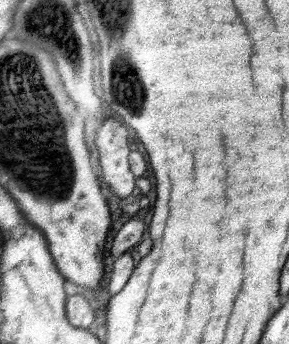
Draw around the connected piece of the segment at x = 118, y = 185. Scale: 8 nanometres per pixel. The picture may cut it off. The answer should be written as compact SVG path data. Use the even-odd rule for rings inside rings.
M108 116L108 120L98 129L95 139L102 166L100 178L122 199L130 196L132 190L136 188L135 176L130 172L128 163L133 146L127 127L126 124L121 124L112 120L112 116Z

